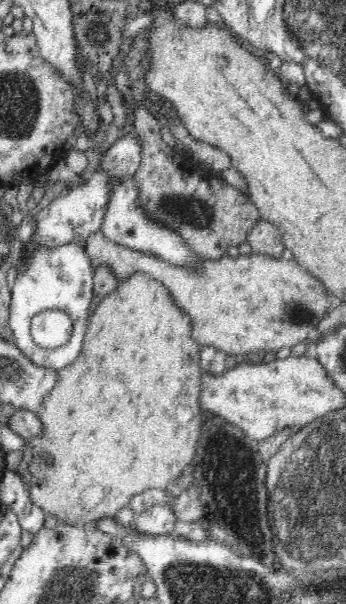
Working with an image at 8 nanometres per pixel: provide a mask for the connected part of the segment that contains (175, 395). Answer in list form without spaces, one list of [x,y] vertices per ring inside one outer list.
[[[134,271],[123,282],[119,282],[114,290],[100,299],[99,304],[87,324],[87,334],[78,358],[58,371],[55,388],[44,397],[43,404],[36,411],[42,425],[42,434],[25,439],[26,447],[22,449],[23,458],[16,472],[27,486],[32,504],[43,510],[43,513],[56,516],[58,523],[93,528],[93,522],[106,514],[118,514],[136,494],[142,494],[150,488],[166,489],[173,481],[183,483],[187,473],[185,469],[192,464],[196,452],[196,444],[200,438],[202,410],[198,398],[201,395],[203,369],[200,368],[200,349],[192,336],[191,317],[175,302],[170,287],[156,279],[148,271]]]

